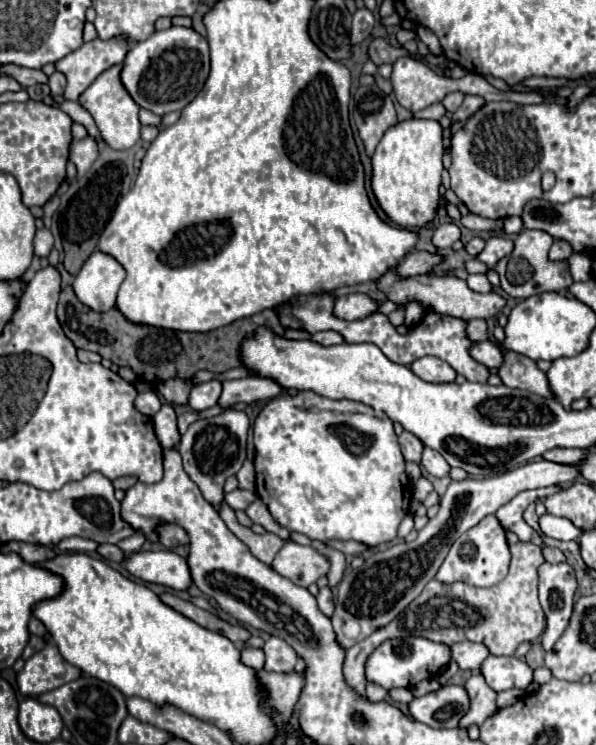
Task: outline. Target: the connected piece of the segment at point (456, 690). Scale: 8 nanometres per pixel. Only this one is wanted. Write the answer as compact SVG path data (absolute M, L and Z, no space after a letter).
M444 685L438 691L418 697L410 703L412 717L434 729L458 727L468 709L470 699L462 685Z

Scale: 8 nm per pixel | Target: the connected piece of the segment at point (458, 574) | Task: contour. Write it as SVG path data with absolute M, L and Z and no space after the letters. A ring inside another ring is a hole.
M488 515L452 543L444 563L436 573L436 579L442 583L462 581L474 587L492 587L506 577L508 567L510 567L510 549L506 543L506 533L496 515Z

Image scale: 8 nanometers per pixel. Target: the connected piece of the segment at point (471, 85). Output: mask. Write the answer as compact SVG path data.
M400 57L396 59L394 63L394 69L392 69L392 87L394 87L394 95L398 99L398 103L410 111L420 111L432 103L438 103L442 101L450 91L462 91L462 93L472 93L472 95L480 95L484 97L486 101L514 101L514 103L560 103L564 105L566 99L562 97L542 97L540 93L536 91L510 91L510 93L504 93L504 91L498 91L496 87L492 87L482 75L478 73L472 73L472 75L466 75L462 79L452 79L452 77L446 77L446 75L440 75L436 71L432 71L426 63L422 61L416 61L416 59L410 59L410 57Z

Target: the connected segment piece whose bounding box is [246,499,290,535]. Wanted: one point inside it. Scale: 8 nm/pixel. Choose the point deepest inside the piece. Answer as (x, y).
(257, 512)

